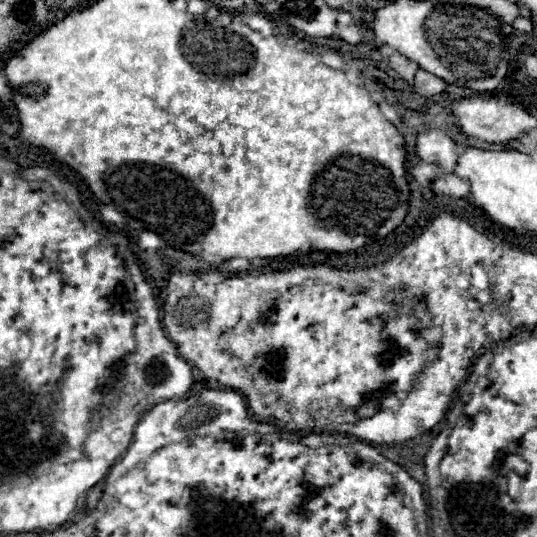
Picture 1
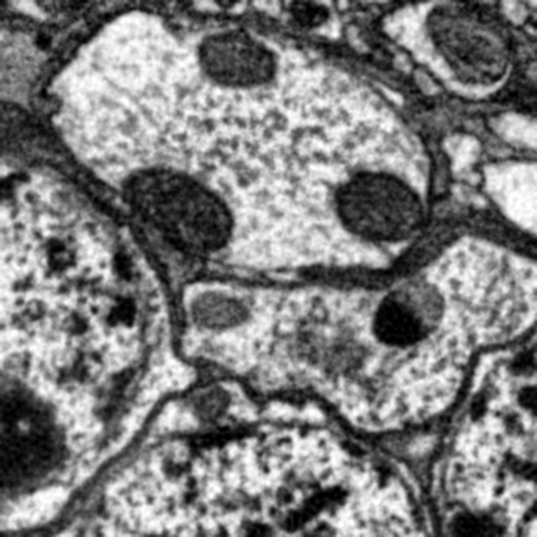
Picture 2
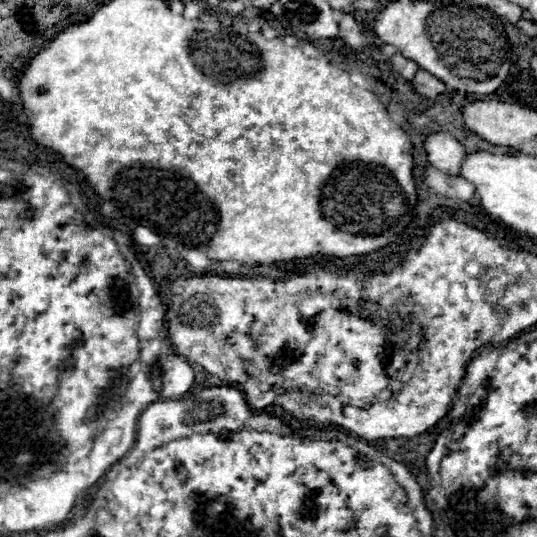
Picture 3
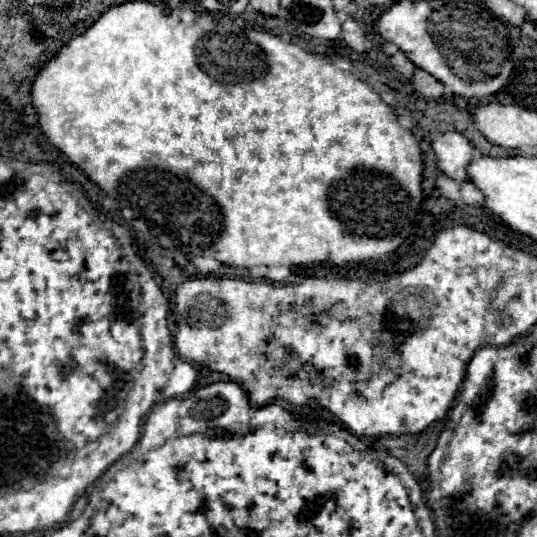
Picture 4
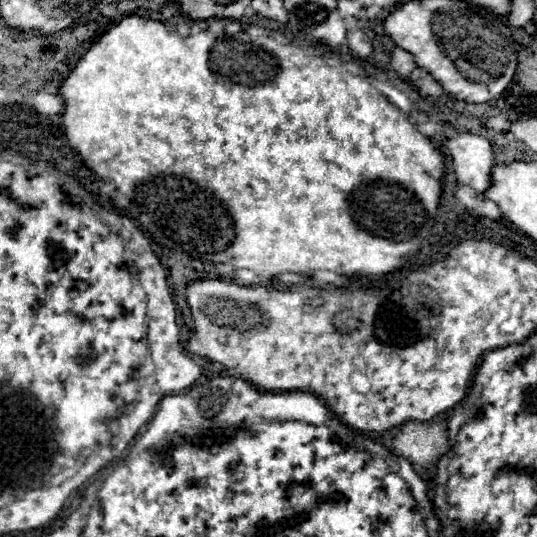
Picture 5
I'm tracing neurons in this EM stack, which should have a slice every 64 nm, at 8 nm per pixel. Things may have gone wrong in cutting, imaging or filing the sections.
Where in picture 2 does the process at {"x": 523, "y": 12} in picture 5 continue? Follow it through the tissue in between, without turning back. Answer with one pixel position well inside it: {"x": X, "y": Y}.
{"x": 516, "y": 13}

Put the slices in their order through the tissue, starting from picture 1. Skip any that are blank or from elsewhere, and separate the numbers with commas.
1, 3, 4, 2, 5

